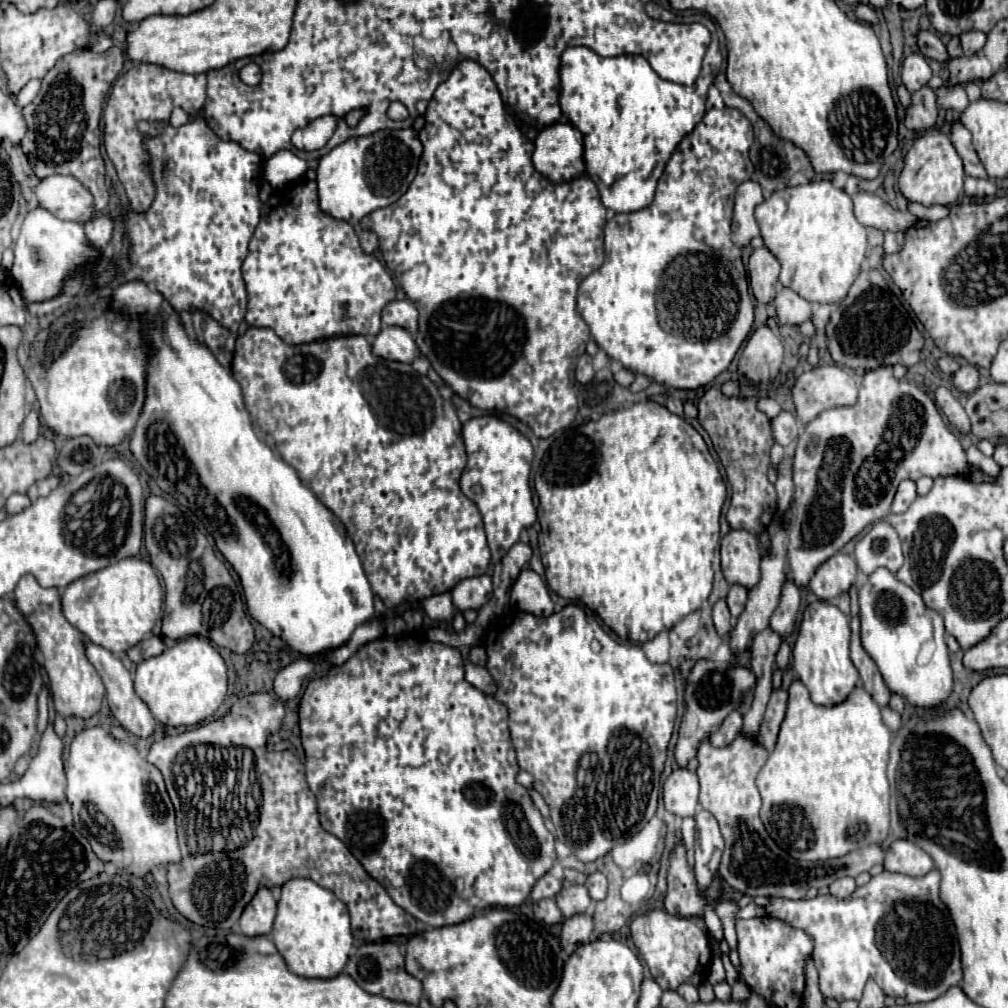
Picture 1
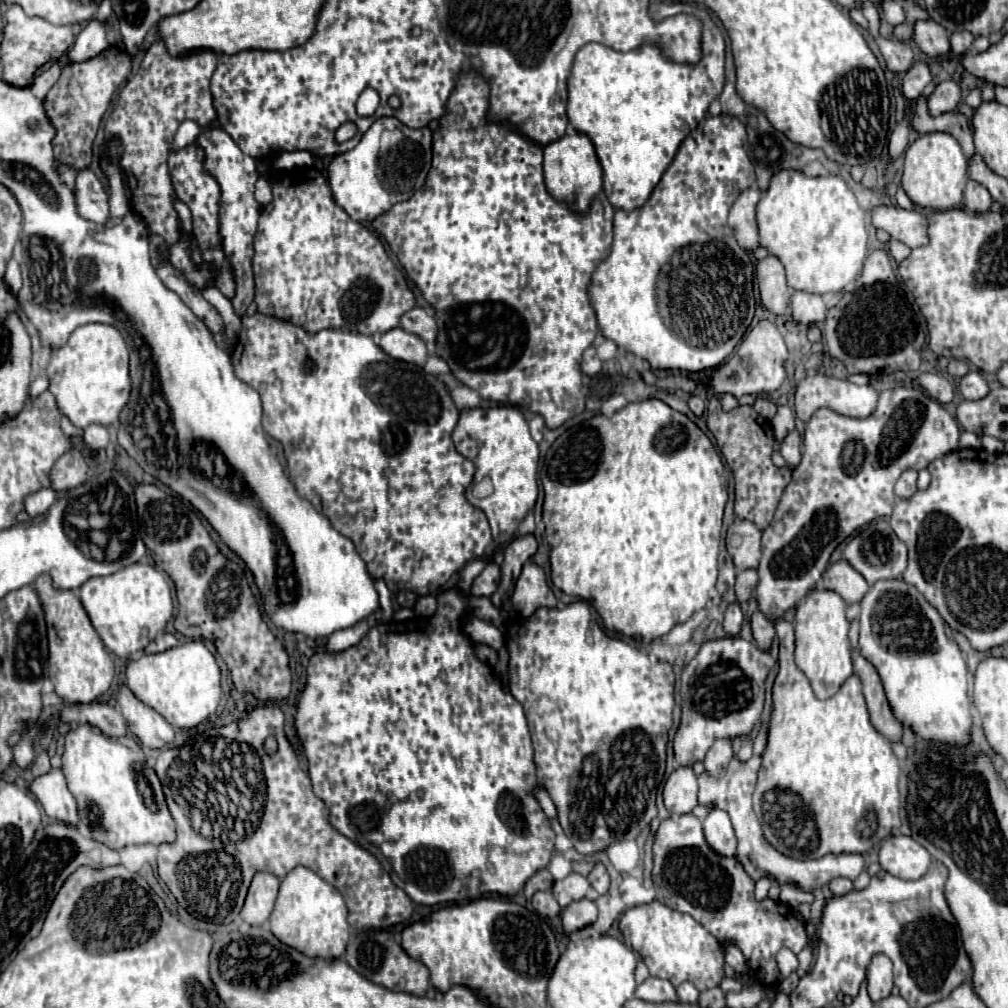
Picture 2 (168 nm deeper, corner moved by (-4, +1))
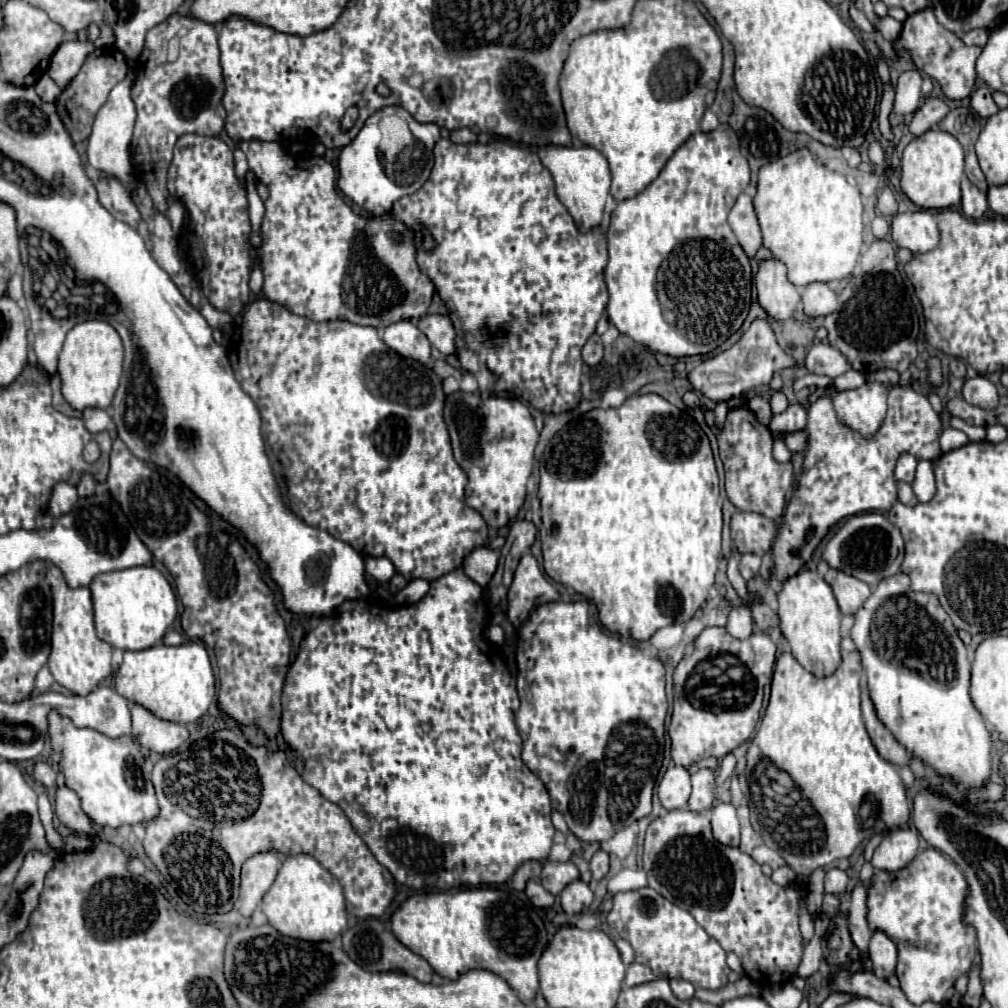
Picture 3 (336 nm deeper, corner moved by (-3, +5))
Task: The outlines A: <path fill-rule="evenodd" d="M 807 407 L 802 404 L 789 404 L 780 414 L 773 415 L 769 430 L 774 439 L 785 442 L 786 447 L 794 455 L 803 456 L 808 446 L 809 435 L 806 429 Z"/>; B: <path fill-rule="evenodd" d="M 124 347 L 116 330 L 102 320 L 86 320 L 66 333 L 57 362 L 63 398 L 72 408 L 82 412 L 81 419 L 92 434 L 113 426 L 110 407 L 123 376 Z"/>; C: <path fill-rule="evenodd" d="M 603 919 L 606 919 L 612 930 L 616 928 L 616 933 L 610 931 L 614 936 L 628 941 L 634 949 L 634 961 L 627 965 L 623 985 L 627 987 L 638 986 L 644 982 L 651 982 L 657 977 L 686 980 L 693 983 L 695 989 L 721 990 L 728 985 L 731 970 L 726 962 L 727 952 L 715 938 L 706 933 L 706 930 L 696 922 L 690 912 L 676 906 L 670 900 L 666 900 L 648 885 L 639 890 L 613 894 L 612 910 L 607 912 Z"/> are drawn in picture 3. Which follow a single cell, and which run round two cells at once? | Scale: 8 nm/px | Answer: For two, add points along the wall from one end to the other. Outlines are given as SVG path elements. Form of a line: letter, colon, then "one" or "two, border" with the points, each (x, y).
A: two, border (804, 429), (797, 429), (792, 432), (772, 431)
B: two, border (109, 410), (106, 408), (85, 407), (81, 411)
C: two, border (634, 961), (645, 964), (657, 976)

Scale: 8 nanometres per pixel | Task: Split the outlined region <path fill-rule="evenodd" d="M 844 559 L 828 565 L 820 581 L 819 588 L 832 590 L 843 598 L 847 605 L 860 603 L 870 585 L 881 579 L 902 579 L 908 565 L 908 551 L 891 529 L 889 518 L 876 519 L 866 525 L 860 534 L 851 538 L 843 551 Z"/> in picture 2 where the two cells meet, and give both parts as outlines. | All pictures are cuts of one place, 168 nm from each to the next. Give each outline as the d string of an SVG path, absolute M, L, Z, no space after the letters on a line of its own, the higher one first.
M889 518L876 519L870 525L866 525L860 534L846 544L843 557L870 585L881 579L902 579L908 565L907 548L891 529Z
M841 559L828 565L819 588L836 592L847 605L851 605L861 602L870 584L847 560Z

